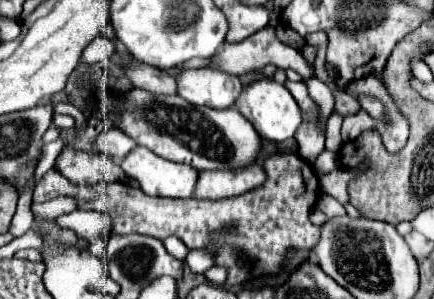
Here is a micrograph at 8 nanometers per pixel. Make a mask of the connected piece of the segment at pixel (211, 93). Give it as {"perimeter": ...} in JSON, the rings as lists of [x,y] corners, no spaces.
{"perimeter":[[[188,68],[176,74],[178,96],[196,106],[230,108],[242,92],[238,76],[216,68]]]}

